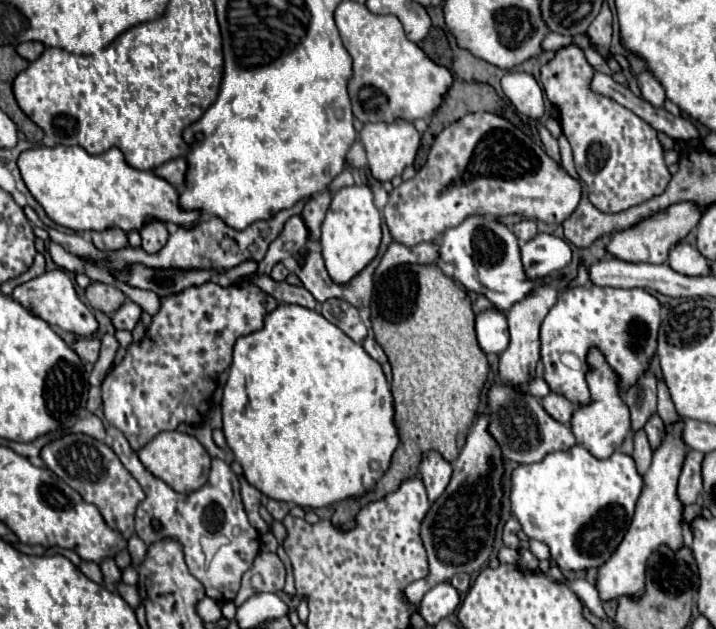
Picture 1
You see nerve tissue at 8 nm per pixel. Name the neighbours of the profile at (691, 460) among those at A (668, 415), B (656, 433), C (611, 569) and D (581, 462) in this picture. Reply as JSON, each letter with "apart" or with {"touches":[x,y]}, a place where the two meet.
{"A":"apart","B":"apart","C":{"touches":[677,480]},"D":"apart"}

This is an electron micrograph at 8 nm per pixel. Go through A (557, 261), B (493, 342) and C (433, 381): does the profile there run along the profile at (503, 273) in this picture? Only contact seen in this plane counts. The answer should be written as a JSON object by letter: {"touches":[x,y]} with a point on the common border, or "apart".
{"A":{"touches":[523,268]},"B":{"touches":[497,308]},"C":{"touches":[460,284]}}

